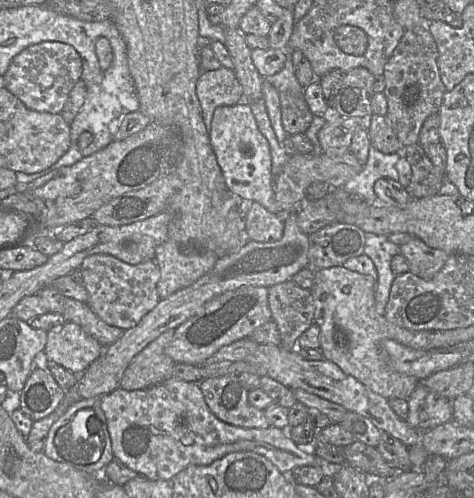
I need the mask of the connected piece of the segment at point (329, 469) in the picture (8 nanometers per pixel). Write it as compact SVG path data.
M175 377L148 388L124 390L117 388L101 396L101 409L107 421L114 459L150 480L169 480L190 465L209 465L231 452L251 451L270 460L283 474L289 475L300 466L320 467L324 476L333 477L342 464L329 463L316 456L310 447L297 445L288 430L269 426L265 429L243 428L225 423L217 418L205 402L203 392L196 382L187 382Z

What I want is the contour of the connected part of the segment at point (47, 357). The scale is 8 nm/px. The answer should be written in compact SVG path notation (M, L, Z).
M65 322L61 328L48 331L47 335L43 365L53 362L76 375L82 374L105 349L72 322Z

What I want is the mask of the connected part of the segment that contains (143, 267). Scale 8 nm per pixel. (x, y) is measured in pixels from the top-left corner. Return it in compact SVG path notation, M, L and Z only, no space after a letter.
M95 254L86 257L79 268L79 280L88 293L88 306L105 323L123 331L135 327L158 304L159 279L159 268L152 260L131 265L111 255Z

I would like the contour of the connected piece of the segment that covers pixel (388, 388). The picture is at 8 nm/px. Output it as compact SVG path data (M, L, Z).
M344 265L333 266L329 268L316 270L314 285L313 285L313 288L311 289L311 292L313 295L314 306L315 306L314 323L320 327L320 336L319 336L320 350L326 360L329 360L337 364L346 375L353 376L355 379L360 381L362 384L364 384L367 388L369 388L374 393L384 397L387 400L393 399L393 398L400 398L400 399L407 400L420 381L413 376L400 374L394 371L388 365L388 355L382 347L382 342L385 339L391 339L414 349L430 350L430 349L436 349L436 348L428 348L427 331L412 331L412 330L400 327L398 325L395 325L389 322L384 315L381 315L376 311L375 286L376 286L376 280L373 277L371 277L370 275L359 273L357 271L352 271L346 268Z

